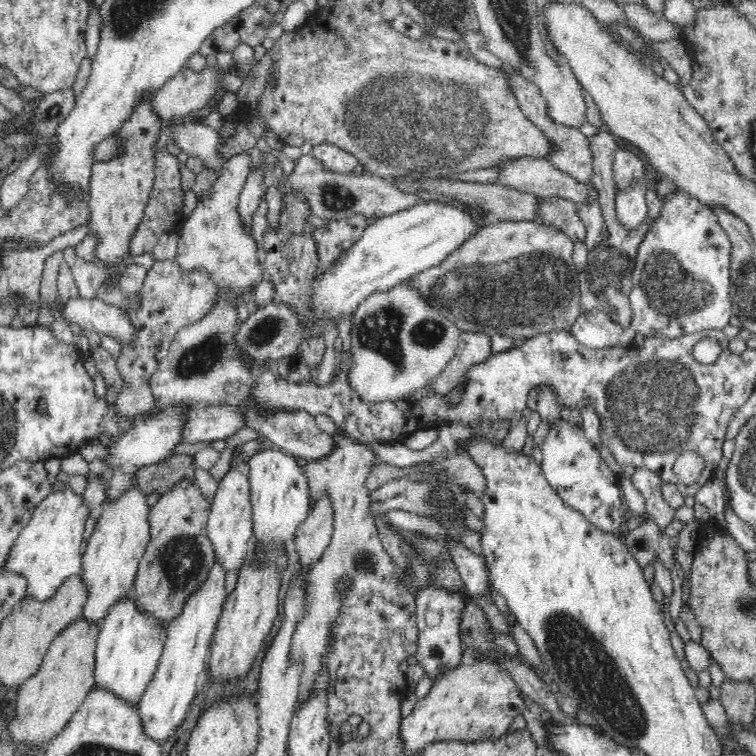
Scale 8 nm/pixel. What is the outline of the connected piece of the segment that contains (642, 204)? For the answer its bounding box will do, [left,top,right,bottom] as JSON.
[615,179,647,230]

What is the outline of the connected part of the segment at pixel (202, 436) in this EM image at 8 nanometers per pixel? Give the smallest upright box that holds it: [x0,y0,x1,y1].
[181,404,244,443]

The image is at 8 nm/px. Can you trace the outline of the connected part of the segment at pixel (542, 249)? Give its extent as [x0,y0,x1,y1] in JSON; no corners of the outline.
[408,220,582,341]

